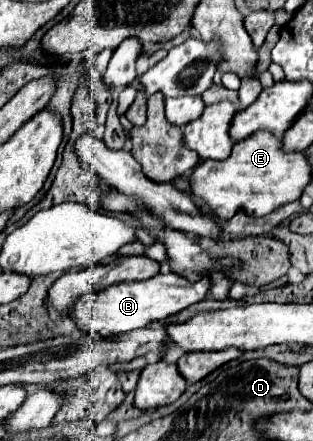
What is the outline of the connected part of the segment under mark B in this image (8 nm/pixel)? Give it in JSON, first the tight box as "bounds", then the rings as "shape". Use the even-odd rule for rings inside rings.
{"bounds":[71,273,211,337],"shape":[[[177,273],[155,275],[153,279],[135,281],[135,283],[117,283],[101,293],[89,293],[81,301],[77,301],[71,317],[81,325],[83,331],[99,333],[103,337],[119,335],[137,327],[145,327],[149,321],[165,319],[183,311],[185,307],[199,303],[207,297],[211,289],[211,277],[201,277],[195,283],[185,281],[185,277],[177,277]]]}

